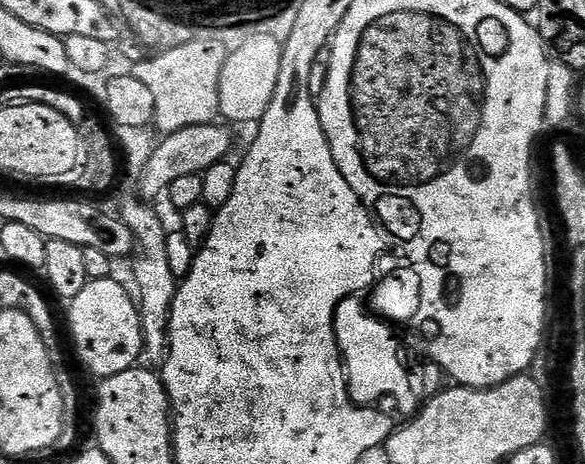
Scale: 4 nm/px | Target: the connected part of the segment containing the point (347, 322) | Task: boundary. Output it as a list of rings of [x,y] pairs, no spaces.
[[[350,297],[337,307],[334,333],[346,369],[347,392],[353,404],[369,407],[386,396],[392,396],[399,412],[406,415],[406,418],[417,413],[420,399],[418,400],[414,390],[415,383],[396,359],[398,337],[388,326],[377,323],[368,316],[365,303],[359,297]]]

